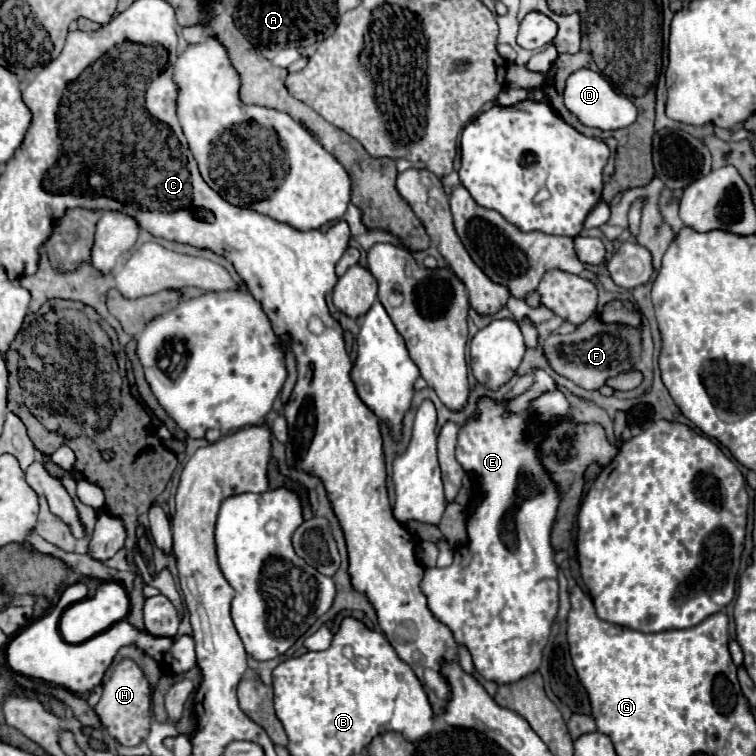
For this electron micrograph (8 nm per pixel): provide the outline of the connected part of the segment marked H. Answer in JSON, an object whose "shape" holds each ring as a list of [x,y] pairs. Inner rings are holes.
{"shape":[[[122,660],[112,678],[104,684],[104,694],[94,708],[96,716],[104,730],[116,738],[122,746],[138,746],[148,738],[150,732],[150,698],[148,698],[148,680],[142,670],[132,660]]]}

